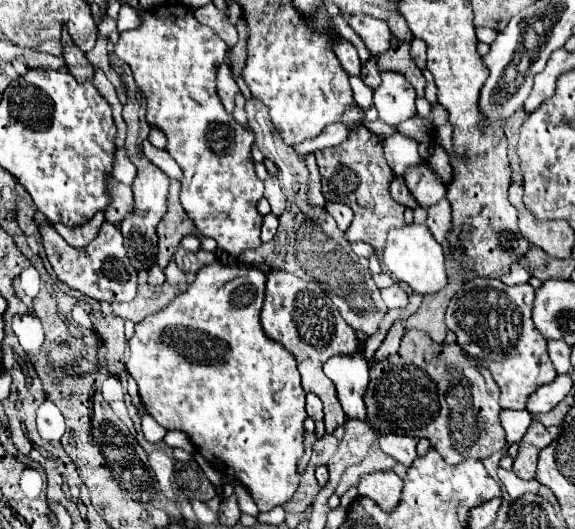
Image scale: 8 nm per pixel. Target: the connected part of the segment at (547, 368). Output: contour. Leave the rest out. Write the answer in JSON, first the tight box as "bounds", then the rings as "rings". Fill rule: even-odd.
{"bounds":[445,277,557,409],"rings":[[[475,277],[463,283],[463,287],[457,291],[457,295],[451,299],[445,321],[447,329],[451,329],[457,335],[457,343],[483,363],[493,373],[495,383],[501,387],[501,401],[499,405],[503,409],[525,409],[527,399],[531,393],[535,393],[541,385],[547,385],[555,379],[557,371],[547,355],[547,345],[543,335],[537,331],[531,319],[531,303],[533,303],[535,289],[531,285],[505,285],[495,277]]]}

